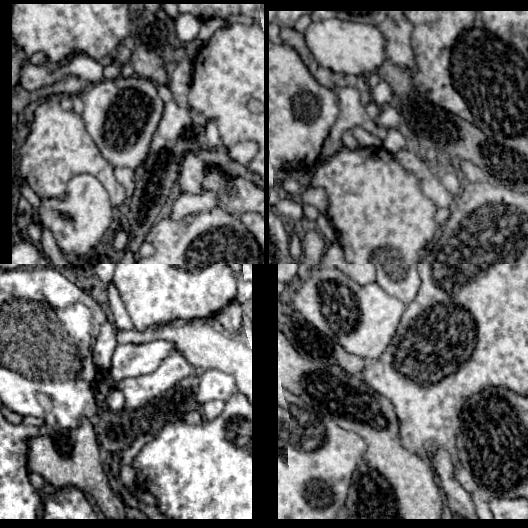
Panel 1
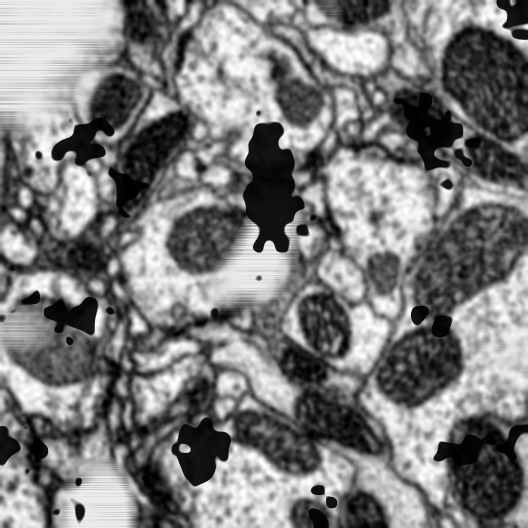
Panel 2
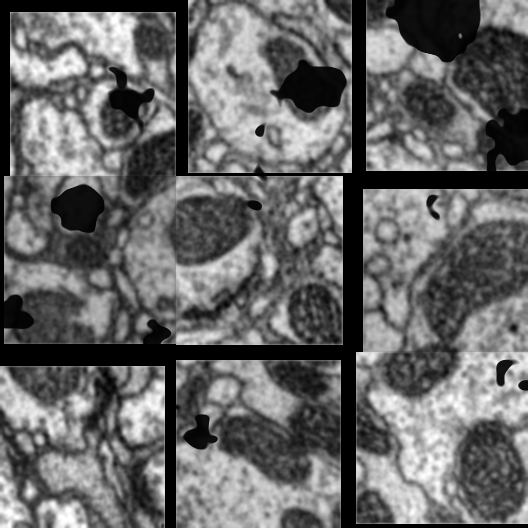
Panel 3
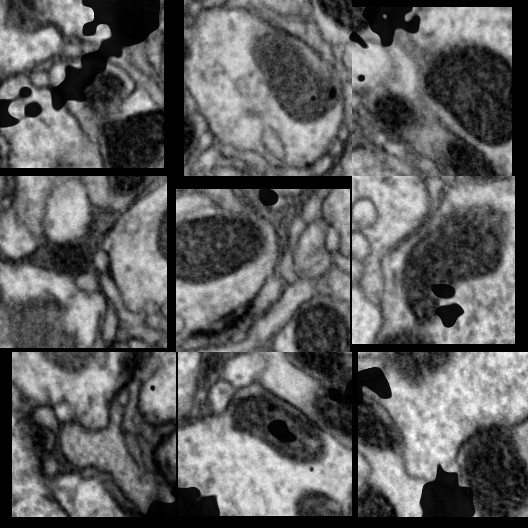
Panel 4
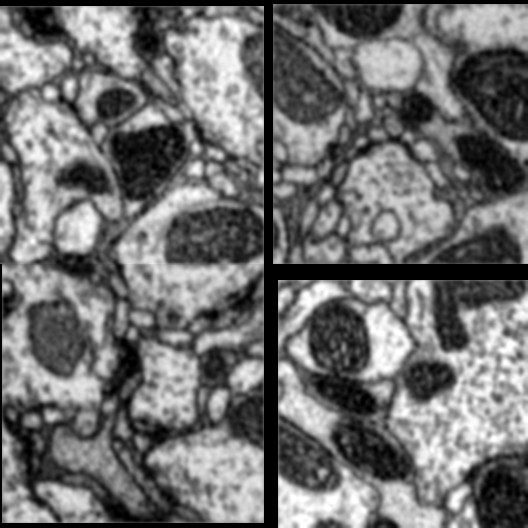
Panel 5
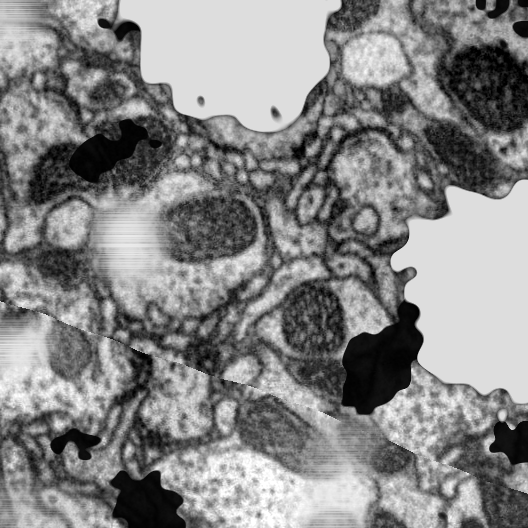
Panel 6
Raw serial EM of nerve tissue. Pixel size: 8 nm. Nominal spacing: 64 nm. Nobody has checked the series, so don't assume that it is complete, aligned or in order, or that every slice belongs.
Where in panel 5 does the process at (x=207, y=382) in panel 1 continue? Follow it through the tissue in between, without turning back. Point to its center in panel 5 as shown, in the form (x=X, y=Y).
(x=251, y=373)

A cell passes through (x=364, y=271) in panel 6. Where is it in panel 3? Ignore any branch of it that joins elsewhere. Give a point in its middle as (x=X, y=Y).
(x=335, y=266)

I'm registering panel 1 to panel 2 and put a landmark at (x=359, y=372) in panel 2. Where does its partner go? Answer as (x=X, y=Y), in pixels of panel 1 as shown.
(x=372, y=352)

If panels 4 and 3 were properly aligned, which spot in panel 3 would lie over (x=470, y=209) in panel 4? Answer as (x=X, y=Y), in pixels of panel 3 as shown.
(x=494, y=230)

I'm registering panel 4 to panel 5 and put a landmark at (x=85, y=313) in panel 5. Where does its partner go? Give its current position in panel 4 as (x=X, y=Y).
(x=74, y=315)

